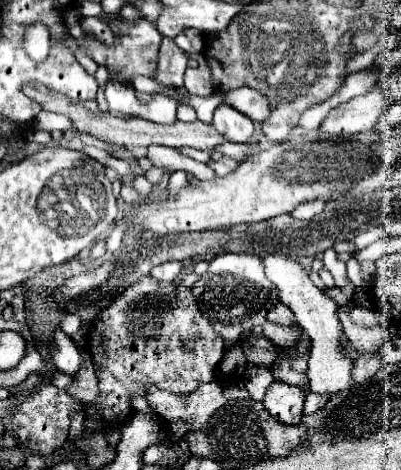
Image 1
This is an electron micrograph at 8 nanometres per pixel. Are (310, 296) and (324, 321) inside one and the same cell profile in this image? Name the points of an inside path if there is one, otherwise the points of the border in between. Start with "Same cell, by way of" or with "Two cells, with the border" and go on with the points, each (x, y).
Same cell, by way of (320, 309)

